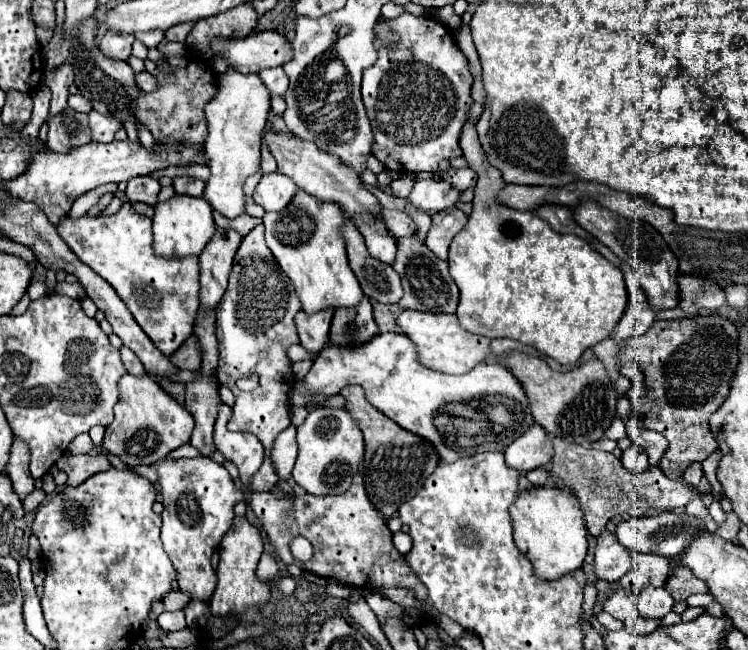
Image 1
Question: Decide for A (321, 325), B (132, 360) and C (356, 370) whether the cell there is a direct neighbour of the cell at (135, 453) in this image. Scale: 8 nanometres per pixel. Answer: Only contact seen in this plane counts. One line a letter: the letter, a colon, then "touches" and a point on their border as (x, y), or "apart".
A: apart
B: touches (136, 375)
C: apart

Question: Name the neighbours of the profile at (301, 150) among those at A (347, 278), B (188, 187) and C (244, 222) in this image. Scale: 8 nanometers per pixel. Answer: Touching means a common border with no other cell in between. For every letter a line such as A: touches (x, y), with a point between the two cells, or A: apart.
A: touches (324, 200)
B: apart
C: apart

